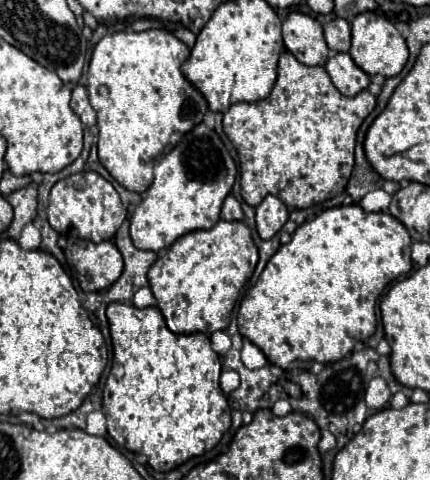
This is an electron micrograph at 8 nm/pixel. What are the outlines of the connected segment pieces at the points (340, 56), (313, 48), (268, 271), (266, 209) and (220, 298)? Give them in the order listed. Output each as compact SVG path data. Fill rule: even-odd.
M336 53L328 59L328 63L324 65L334 87L348 97L358 95L360 91L364 91L370 85L370 75L364 73L348 53Z
M290 11L282 23L282 37L286 49L304 65L324 65L328 59L328 45L322 35L322 25L300 11Z
M360 205L326 209L294 231L292 241L272 255L256 285L248 289L238 311L240 333L258 345L272 365L282 369L294 361L340 361L356 343L366 343L374 333L376 299L390 281L412 269L410 245L408 229L390 213L368 213Z
M268 195L256 207L256 229L262 239L272 239L286 221L288 221L288 209L274 195Z
M218 221L212 229L192 231L176 239L170 249L160 253L148 271L150 289L172 333L206 333L224 331L230 323L230 313L240 297L240 291L250 281L258 263L258 248L252 241L251 229L242 221Z

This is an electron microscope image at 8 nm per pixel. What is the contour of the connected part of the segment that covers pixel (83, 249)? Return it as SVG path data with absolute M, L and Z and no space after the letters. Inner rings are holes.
M74 239L64 249L66 261L76 273L82 291L108 289L122 273L122 257L112 241L92 243Z

